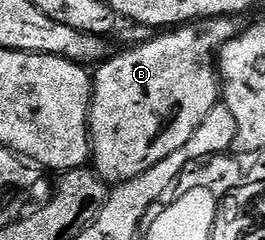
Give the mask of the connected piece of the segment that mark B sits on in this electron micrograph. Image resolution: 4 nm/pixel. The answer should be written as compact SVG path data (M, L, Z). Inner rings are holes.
M217 16L171 30L161 31L153 40L109 55L95 69L92 82L92 109L88 115L88 138L92 142L91 167L109 185L115 186L130 178L138 178L150 166L158 166L162 158L182 150L194 130L202 126L206 114L221 103L222 89L218 71L220 47L238 35L237 21L231 16Z

